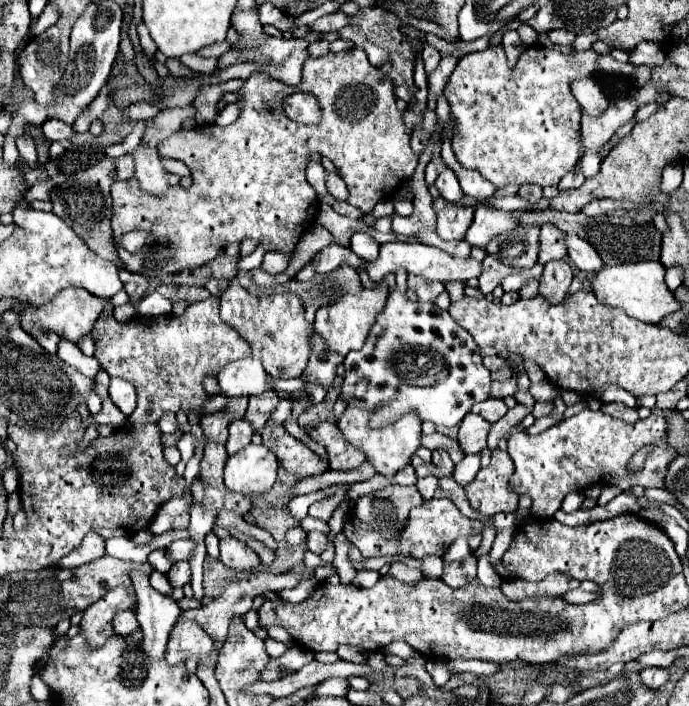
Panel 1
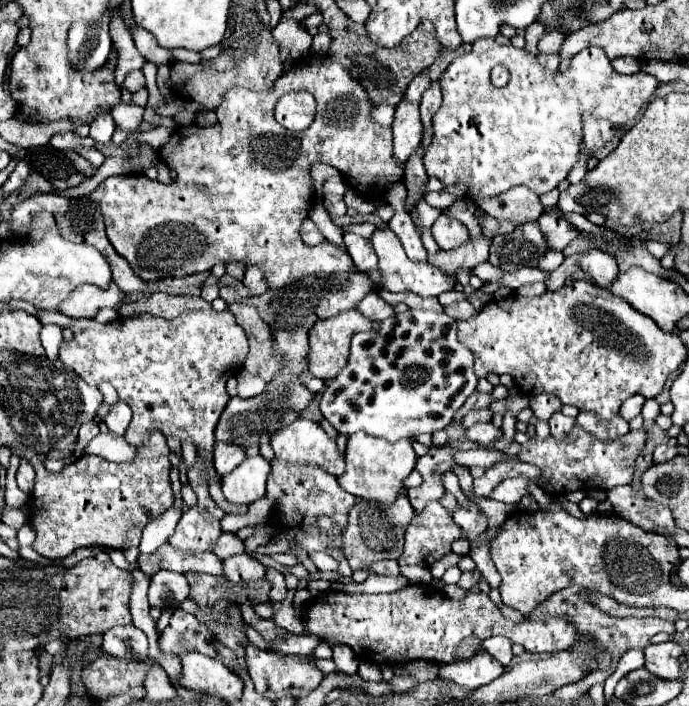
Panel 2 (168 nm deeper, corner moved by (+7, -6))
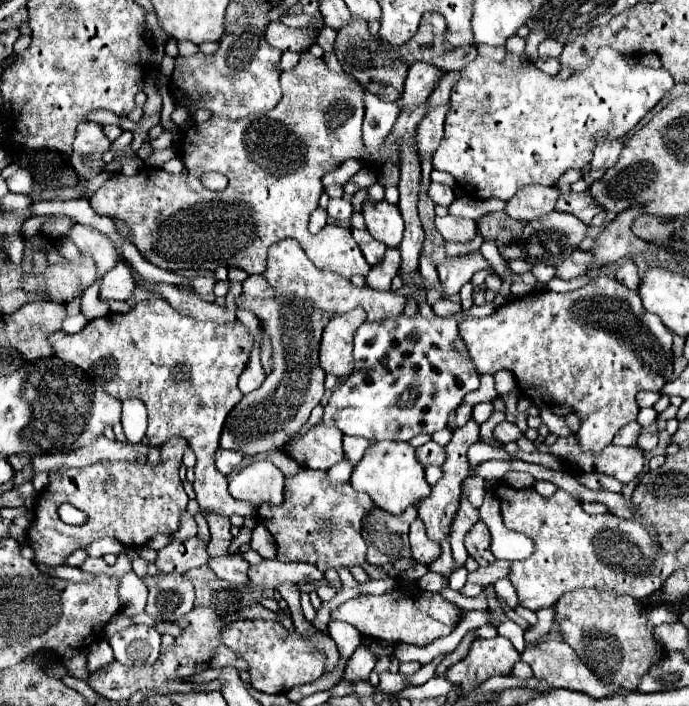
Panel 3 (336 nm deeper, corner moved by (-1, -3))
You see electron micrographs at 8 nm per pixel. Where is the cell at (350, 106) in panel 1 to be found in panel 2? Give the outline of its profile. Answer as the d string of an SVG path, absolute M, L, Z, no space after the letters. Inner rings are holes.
M309 57L305 61L297 61L291 65L291 69L281 75L277 81L275 81L275 87L271 91L265 91L265 93L257 93L257 91L249 91L249 89L241 89L241 87L233 87L227 91L223 103L219 105L217 109L217 123L215 125L207 125L207 127L199 127L199 125L187 125L187 127L181 127L175 135L171 135L171 139L159 149L159 155L161 159L173 169L177 171L177 179L171 181L169 185L163 185L159 181L151 181L147 179L145 175L113 175L113 177L107 177L93 193L89 193L89 201L93 201L101 215L103 215L103 221L105 221L105 231L107 231L107 237L111 241L111 245L115 247L115 251L125 257L133 271L145 279L145 281L159 281L159 279L165 279L165 277L185 277L185 275L193 275L193 273L201 273L201 271L209 271L213 265L217 263L231 263L231 261L237 261L237 263L243 263L243 265L259 265L265 273L265 279L267 279L267 285L271 289L281 289L293 281L297 281L297 277L301 277L301 273L313 273L313 275L331 275L331 273L341 273L341 271L353 271L353 259L349 257L347 249L338 247L328 240L324 240L321 244L315 245L315 247L309 247L305 245L299 235L299 229L301 229L301 221L307 217L307 211L311 209L311 199L313 199L313 193L311 193L311 167L315 163L329 163L333 167L337 167L341 171L341 175L345 179L349 179L351 185L355 185L357 189L369 193L369 197L373 199L381 199L383 193L385 193L385 187L389 183L395 183L395 181L401 181L403 179L403 167L397 165L397 161L393 159L393 137L391 137L391 127L381 127L381 125L375 125L371 119L369 119L369 113L371 113L371 107L373 103L369 101L369 95L365 93L365 89L361 87L359 81L351 79L349 73L345 73L345 69L341 65L337 65L335 61L331 59L317 59L315 57ZM297 89L303 89L303 91L309 91L315 101L317 101L317 115L313 119L313 123L305 129L305 131L299 131L299 133L293 133L293 131L287 131L283 125L279 125L273 117L273 109L277 105L277 101L281 99L283 93L289 93L289 91L297 91ZM201 185L207 187L207 193L201 193Z

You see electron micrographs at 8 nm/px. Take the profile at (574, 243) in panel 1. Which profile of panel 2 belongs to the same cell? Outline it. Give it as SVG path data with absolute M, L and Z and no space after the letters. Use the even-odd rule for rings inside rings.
M591 249L591 251L583 253L583 257L581 257L581 269L589 277L593 277L593 281L599 287L605 287L605 289L611 287L611 283L619 275L615 257L605 253L605 251L599 251L599 249Z

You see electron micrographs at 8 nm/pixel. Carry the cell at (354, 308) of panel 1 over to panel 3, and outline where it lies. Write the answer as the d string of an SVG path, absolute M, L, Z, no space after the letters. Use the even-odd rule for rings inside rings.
M355 308L341 316L333 316L323 330L319 364L327 374L345 378L353 372L353 336L355 330L365 322L365 310Z

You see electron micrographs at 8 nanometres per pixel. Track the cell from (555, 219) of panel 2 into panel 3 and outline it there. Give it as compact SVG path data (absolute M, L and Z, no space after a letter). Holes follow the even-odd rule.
M575 192L563 194L557 200L555 210L561 210L561 212L567 212L567 214L573 214L573 216L581 218L581 222L585 222L585 226L589 226L593 216L601 212L601 208L593 204L593 200L591 200L591 196L587 192L581 192L581 194L575 194Z

